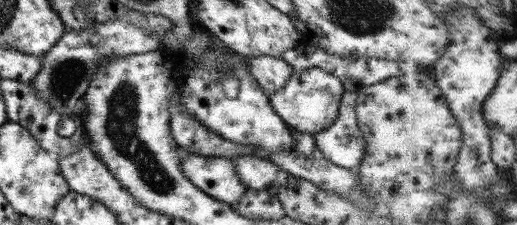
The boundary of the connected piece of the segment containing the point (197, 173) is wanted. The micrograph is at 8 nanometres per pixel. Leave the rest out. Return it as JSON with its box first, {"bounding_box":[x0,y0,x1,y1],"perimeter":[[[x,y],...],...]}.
{"bounding_box":[182,152,249,206],"perimeter":[[[182,152],[182,173],[186,179],[212,199],[229,206],[236,203],[249,187],[246,187],[227,158],[192,155]]]}

